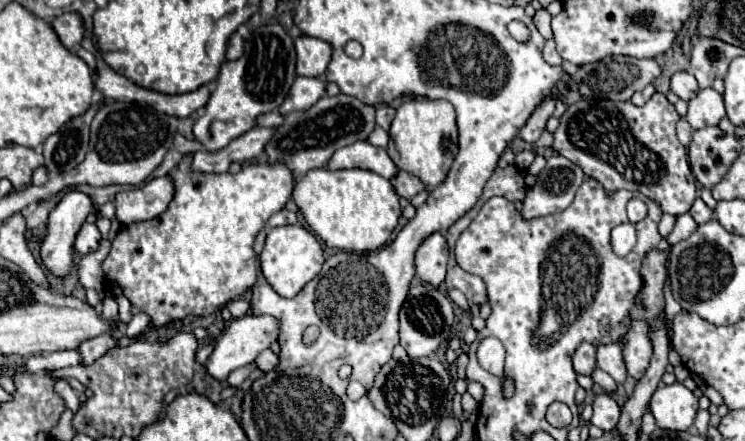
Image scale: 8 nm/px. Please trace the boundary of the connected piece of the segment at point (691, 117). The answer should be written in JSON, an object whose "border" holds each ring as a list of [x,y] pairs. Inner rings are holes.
{"border":[[[714,88],[698,90],[698,94],[688,102],[688,114],[686,120],[694,130],[700,130],[704,126],[718,126],[720,118],[726,116],[722,94],[718,94]]]}

